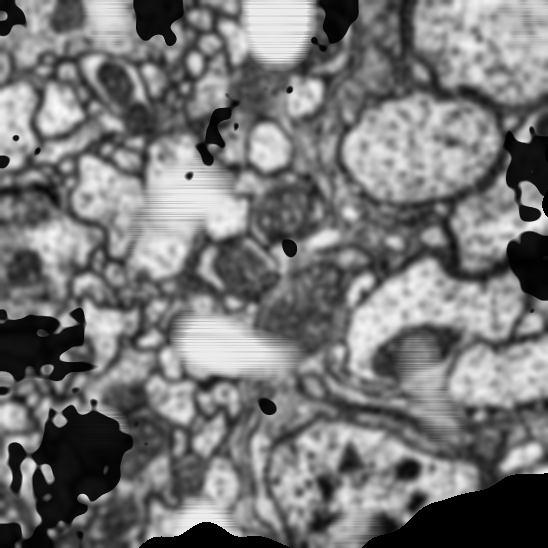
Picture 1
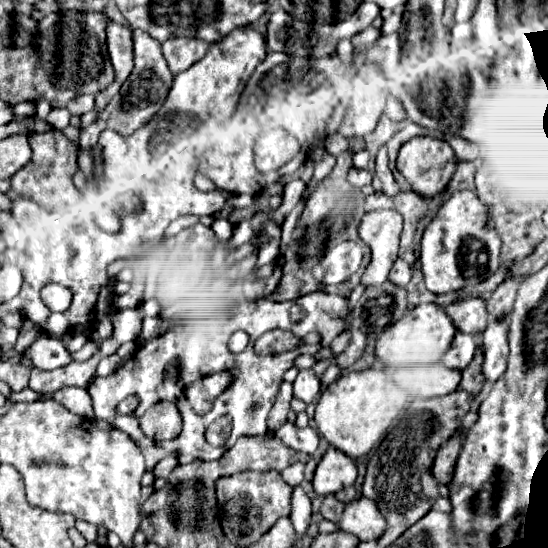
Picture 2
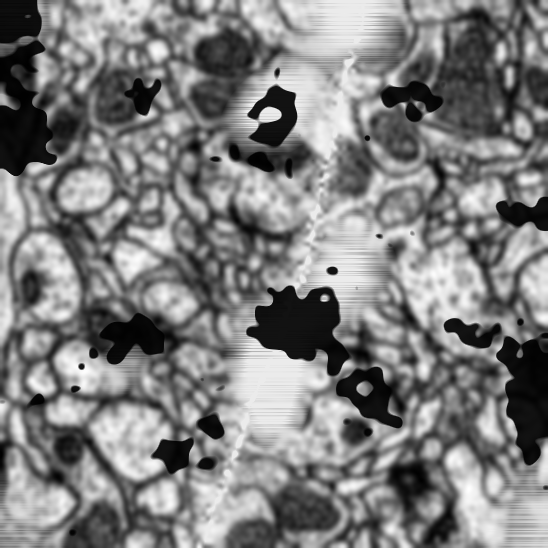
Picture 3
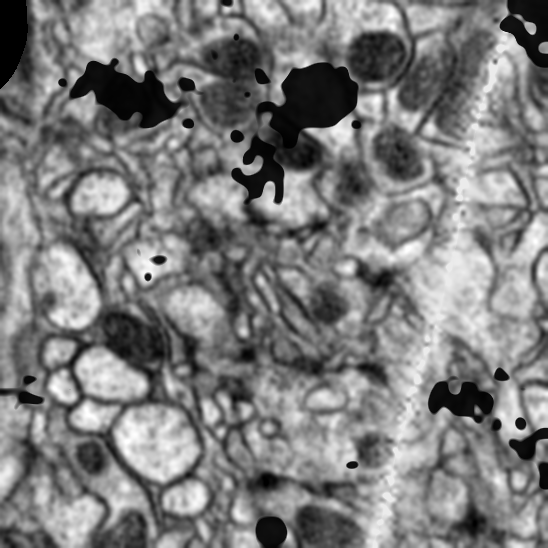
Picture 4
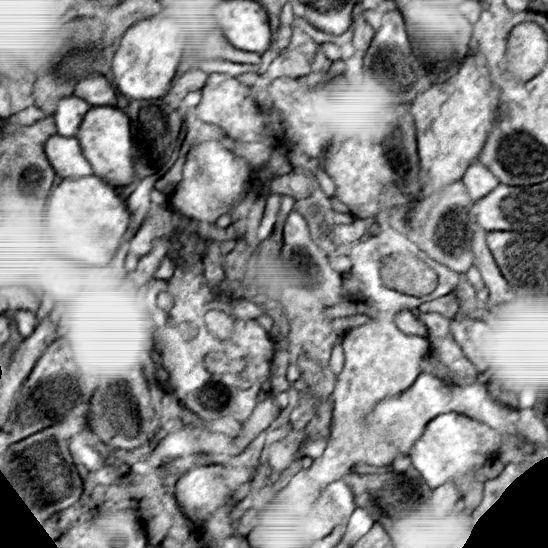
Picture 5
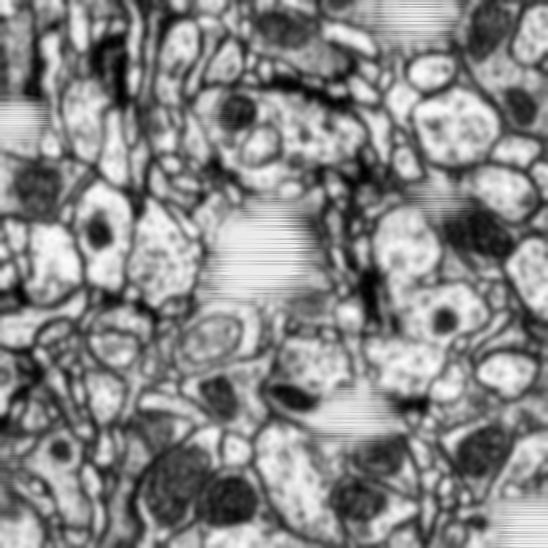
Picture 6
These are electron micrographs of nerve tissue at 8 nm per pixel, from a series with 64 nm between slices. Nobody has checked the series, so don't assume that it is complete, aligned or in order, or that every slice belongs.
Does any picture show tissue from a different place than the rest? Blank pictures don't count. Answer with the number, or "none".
1

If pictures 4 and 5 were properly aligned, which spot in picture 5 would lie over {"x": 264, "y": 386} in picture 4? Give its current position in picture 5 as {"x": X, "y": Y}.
{"x": 194, "y": 271}

